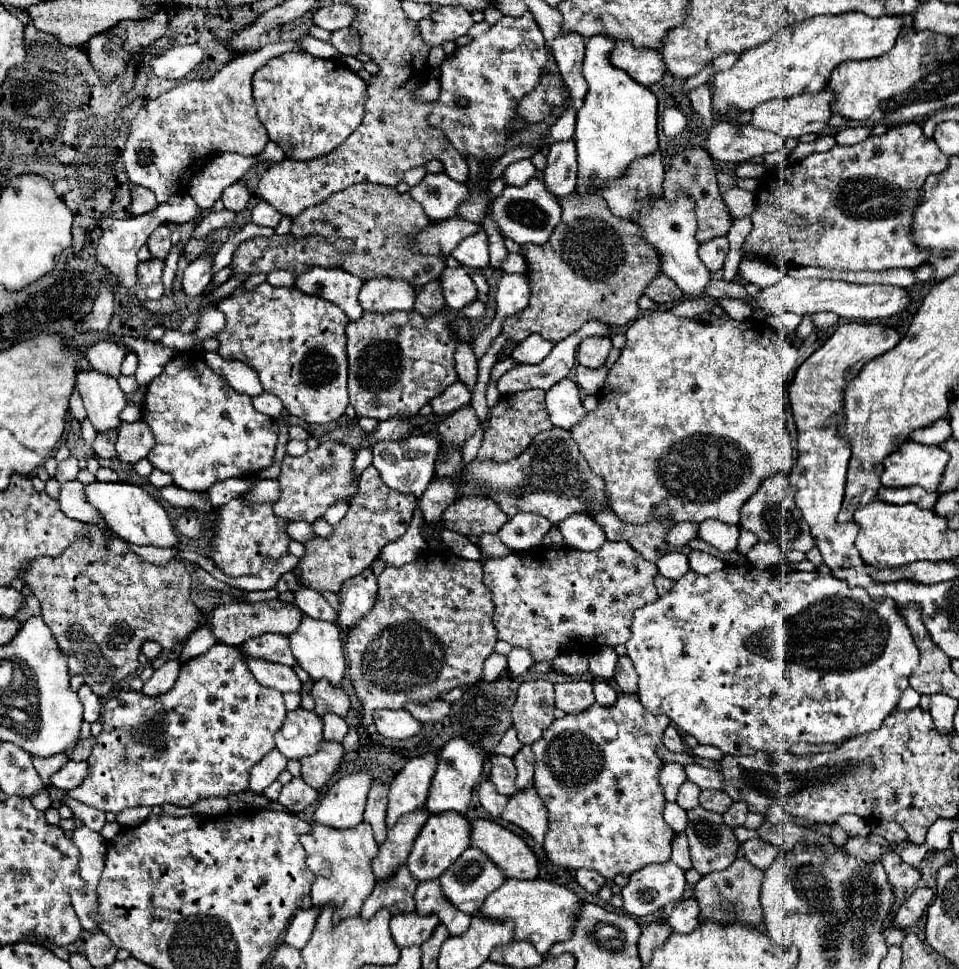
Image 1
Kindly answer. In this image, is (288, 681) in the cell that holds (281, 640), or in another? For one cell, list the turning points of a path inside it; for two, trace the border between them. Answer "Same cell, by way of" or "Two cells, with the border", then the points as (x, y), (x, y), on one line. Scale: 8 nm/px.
Two cells, with the border (242, 646), (242, 648), (251, 657), (266, 659), (267, 661), (272, 661), (273, 663), (280, 663), (281, 665), (287, 665), (287, 667), (293, 668)

